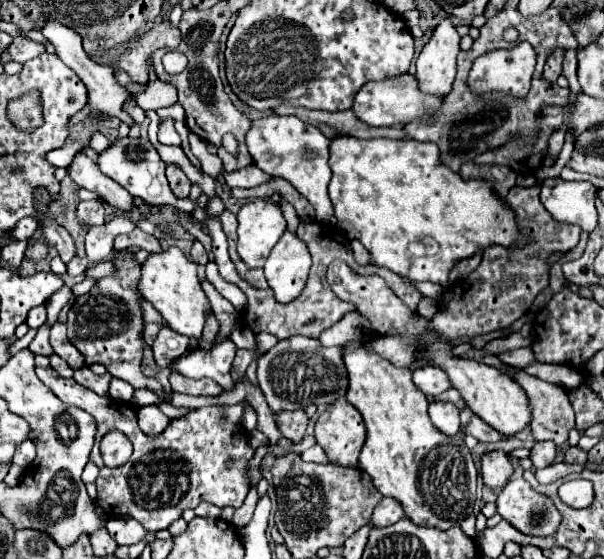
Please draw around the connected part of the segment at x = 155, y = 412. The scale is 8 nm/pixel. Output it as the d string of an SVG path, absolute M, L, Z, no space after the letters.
M159 405L139 407L137 419L139 419L139 427L141 427L145 433L149 433L149 435L161 433L161 431L167 427L167 423L169 423L169 417L159 409Z

